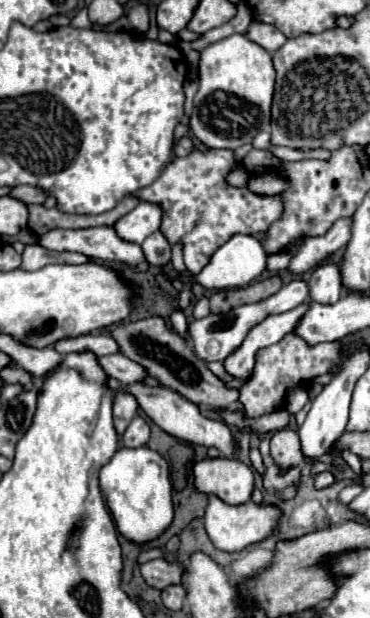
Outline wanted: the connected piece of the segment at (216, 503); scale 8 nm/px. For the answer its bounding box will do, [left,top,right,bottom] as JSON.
[204,495,280,551]

